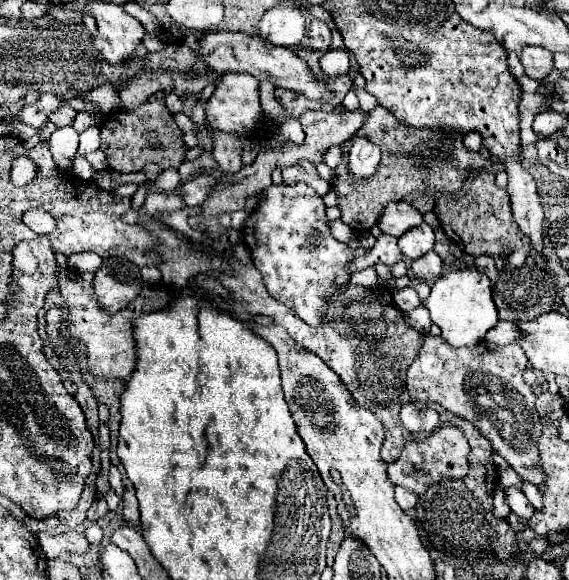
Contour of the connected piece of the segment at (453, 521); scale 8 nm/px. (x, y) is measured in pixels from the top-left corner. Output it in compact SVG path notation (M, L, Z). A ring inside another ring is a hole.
M475 429L475 441L469 441L469 445L471 453L467 477L435 483L427 495L419 497L415 517L419 525L425 529L425 533L429 533L433 549L443 557L463 559L471 563L471 555L475 555L475 559L487 557L499 563L513 563L515 559L519 559L517 535L503 517L493 515L493 491L497 483L497 469L491 463L491 441L487 441L487 437L479 429Z

